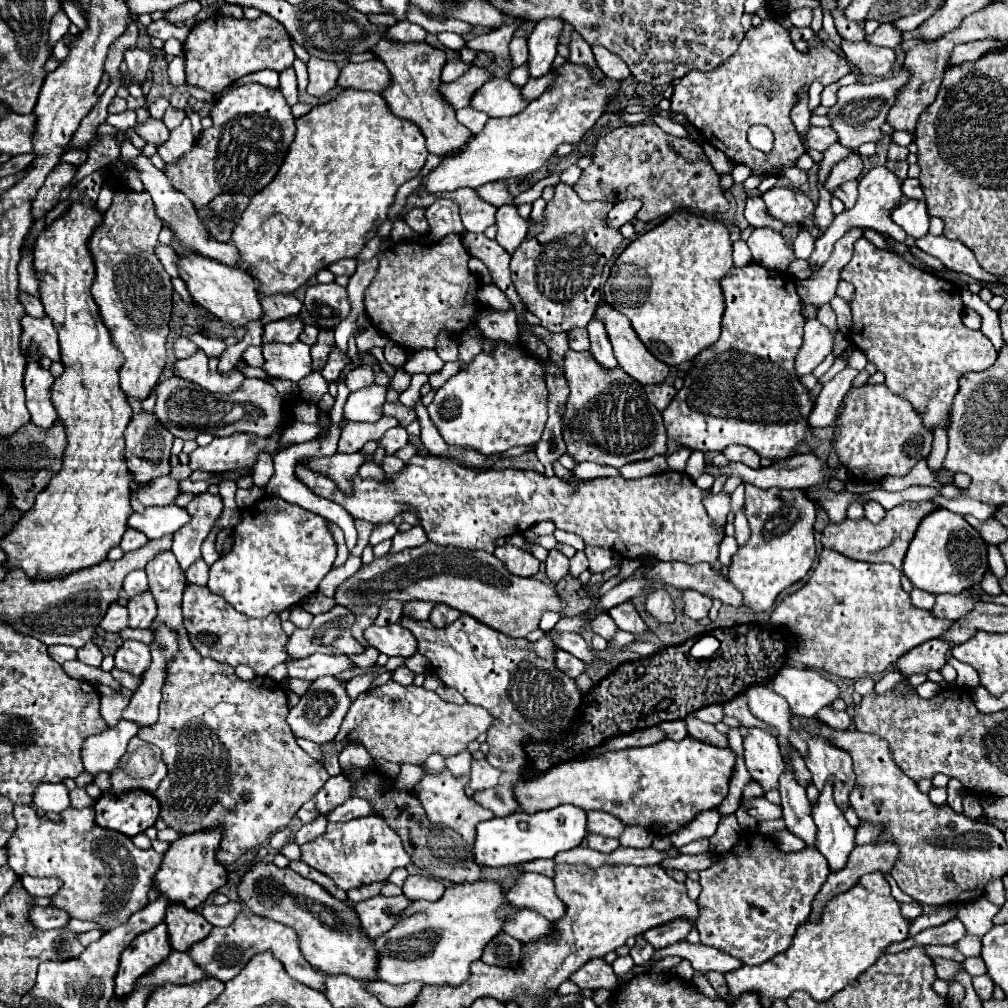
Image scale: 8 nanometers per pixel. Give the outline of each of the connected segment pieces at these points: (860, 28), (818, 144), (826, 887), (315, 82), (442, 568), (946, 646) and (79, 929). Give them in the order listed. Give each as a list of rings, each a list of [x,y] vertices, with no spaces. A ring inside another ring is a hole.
[[[833,10],[831,12],[833,18],[835,18],[835,26],[837,26],[837,32],[849,40],[849,42],[859,42],[859,40],[865,40],[865,26],[863,24],[855,24],[855,22],[849,22],[845,20],[843,12],[841,10]]]
[[[811,126],[807,128],[807,134],[803,136],[803,142],[807,148],[813,148],[813,150],[827,150],[831,144],[837,142],[837,134],[833,134],[833,128],[817,128],[817,126]]]
[[[893,838],[883,840],[883,842],[875,842],[875,844],[871,842],[865,846],[855,846],[853,852],[849,854],[845,868],[839,872],[831,872],[827,882],[821,886],[819,894],[813,900],[813,910],[811,910],[809,918],[817,920],[817,916],[821,916],[821,908],[825,906],[825,900],[845,892],[863,874],[875,872],[875,870],[889,874],[897,856],[899,856],[899,844]]]
[[[311,56],[307,62],[307,70],[309,70],[309,86],[307,92],[311,96],[323,96],[327,94],[331,88],[335,88],[335,80],[339,76],[339,68],[335,62],[329,60],[321,60]]]
[[[433,542],[403,550],[399,554],[375,558],[369,566],[361,566],[359,572],[347,578],[335,592],[337,604],[347,606],[355,614],[356,621],[351,632],[361,644],[365,644],[363,631],[374,623],[379,606],[385,604],[385,600],[389,598],[395,598],[399,602],[445,602],[447,606],[515,638],[525,638],[531,630],[535,630],[545,612],[563,614],[565,608],[565,602],[557,594],[553,594],[551,586],[537,578],[513,576],[489,552],[441,548]]]
[[[927,640],[925,644],[919,644],[917,648],[909,650],[901,660],[895,664],[905,678],[909,678],[913,672],[927,674],[929,670],[941,670],[947,662],[947,652],[953,648],[947,640]]]
[[[70,919],[68,923],[68,927],[70,928],[71,931],[75,933],[83,933],[86,931],[90,931],[92,929],[98,929],[102,932],[106,932],[106,930],[103,930],[101,926],[99,926],[98,924],[95,924],[94,922],[81,921],[77,919]]]

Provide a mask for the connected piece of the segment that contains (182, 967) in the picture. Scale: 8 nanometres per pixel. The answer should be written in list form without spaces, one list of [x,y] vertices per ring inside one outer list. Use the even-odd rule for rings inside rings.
[[[173,950],[167,960],[137,978],[135,990],[163,984],[193,984],[201,978],[207,978],[207,974],[201,972],[185,952]]]

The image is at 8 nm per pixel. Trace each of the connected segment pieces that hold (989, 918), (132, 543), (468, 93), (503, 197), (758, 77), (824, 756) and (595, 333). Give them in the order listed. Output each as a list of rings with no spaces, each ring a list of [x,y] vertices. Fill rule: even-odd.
[[[985,896],[971,900],[967,904],[959,906],[957,918],[965,924],[969,934],[975,934],[977,938],[983,938],[989,928],[993,926],[993,916],[999,912],[999,906],[991,904]]]
[[[129,528],[129,530],[123,534],[123,540],[121,540],[119,546],[123,548],[123,552],[133,552],[133,550],[143,548],[147,542],[149,542],[149,540],[147,540],[145,534],[141,534],[141,532]]]
[[[469,66],[469,70],[457,78],[453,84],[441,84],[439,86],[439,92],[443,92],[443,96],[453,104],[453,108],[463,108],[463,106],[469,106],[473,94],[489,80],[493,78],[495,74],[489,70],[489,68],[483,68],[483,66]]]
[[[491,182],[491,184],[483,184],[481,188],[477,188],[477,194],[487,200],[493,206],[503,206],[503,204],[511,204],[513,196],[507,192],[503,182]]]
[[[763,20],[759,26],[745,32],[745,38],[729,60],[709,72],[689,72],[689,76],[683,76],[675,84],[671,110],[683,114],[705,142],[725,152],[733,162],[747,164],[755,174],[775,174],[779,166],[793,166],[805,152],[789,118],[799,88],[813,80],[827,86],[845,74],[849,74],[847,60],[837,56],[825,44],[819,44],[805,56],[793,46],[787,30],[777,20]],[[755,124],[763,124],[773,132],[775,142],[771,152],[759,152],[747,142],[747,132]]]
[[[803,726],[797,728],[797,734],[807,742],[807,756],[803,756],[803,760],[809,772],[813,774],[813,784],[821,790],[825,780],[833,776],[837,780],[837,788],[833,796],[837,800],[837,806],[845,810],[849,792],[855,786],[855,772],[849,752],[837,748],[835,744],[829,744],[829,740],[823,740],[823,736],[811,734]]]
[[[593,316],[593,320],[587,324],[587,330],[589,330],[589,338],[591,338],[589,352],[597,358],[597,362],[605,364],[605,368],[615,368],[617,360],[615,360],[613,350],[611,350],[611,342],[609,342],[609,336],[605,330],[605,322],[599,320],[597,316]]]

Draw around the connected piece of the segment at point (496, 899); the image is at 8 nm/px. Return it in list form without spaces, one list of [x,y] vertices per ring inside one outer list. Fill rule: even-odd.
[[[493,880],[451,884],[437,902],[415,900],[397,914],[395,926],[373,940],[377,948],[377,978],[387,984],[421,982],[427,986],[461,984],[469,978],[469,964],[481,958],[485,944],[501,932],[497,908],[507,902],[501,886]]]

